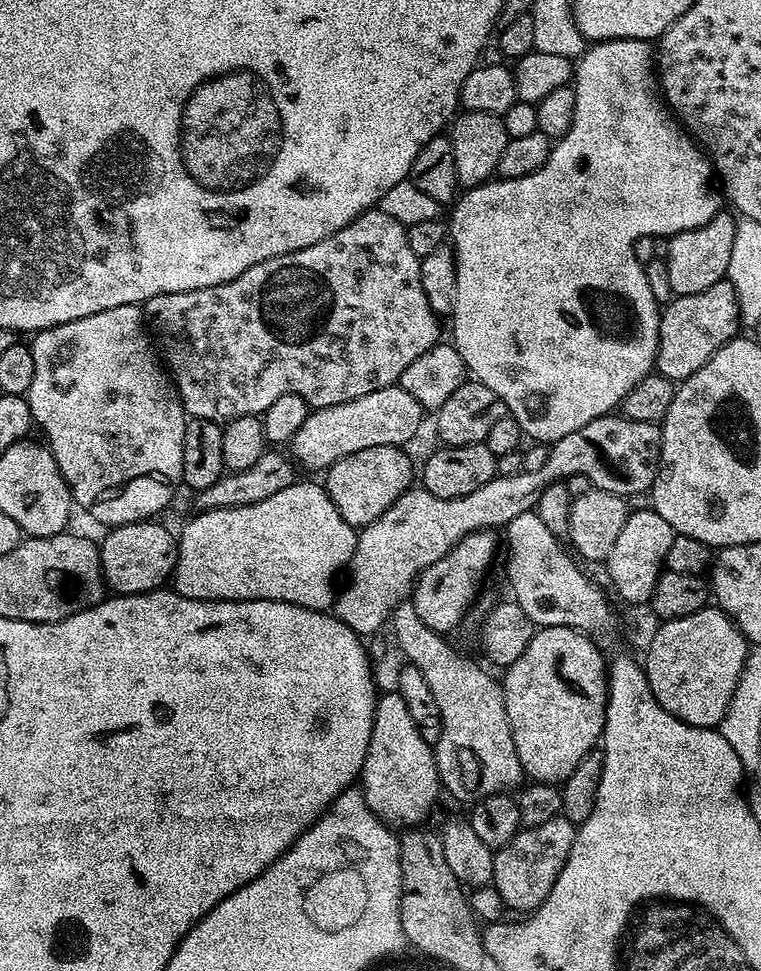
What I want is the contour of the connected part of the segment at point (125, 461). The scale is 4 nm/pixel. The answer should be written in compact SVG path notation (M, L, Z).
M139 304L114 306L114 310L102 310L98 314L90 314L86 318L78 318L74 322L59 324L53 328L45 328L31 337L30 347L34 354L34 382L30 382L30 390L26 399L32 419L44 431L43 439L51 448L58 462L61 474L66 478L68 489L72 492L73 501L80 504L103 526L133 524L139 520L152 520L176 496L176 487L180 488L183 478L183 442L189 417L184 410L184 403L176 392L175 383L170 379L165 365L152 353L153 341L146 327L146 317Z

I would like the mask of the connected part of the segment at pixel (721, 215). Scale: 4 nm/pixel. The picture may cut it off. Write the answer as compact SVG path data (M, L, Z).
M721 210L714 218L710 218L710 222L706 222L706 226L679 232L667 241L666 261L673 297L699 294L701 290L706 290L727 277L738 223L737 217L732 216L727 216L727 211Z

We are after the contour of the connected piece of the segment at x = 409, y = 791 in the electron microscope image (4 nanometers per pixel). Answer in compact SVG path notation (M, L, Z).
M395 690L389 692L389 696L381 695L376 701L374 730L370 734L370 746L366 750L366 762L362 766L358 780L362 785L362 791L370 810L379 820L384 821L389 826L395 826L395 824L420 826L425 823L424 819L431 814L432 807L435 806L440 792L442 796L440 775L436 769L436 754L433 745L424 741L422 734L418 734L416 724L406 715L399 692Z

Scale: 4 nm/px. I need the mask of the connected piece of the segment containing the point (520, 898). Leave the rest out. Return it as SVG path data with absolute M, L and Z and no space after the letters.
M564 815L542 822L542 826L521 827L515 838L506 846L495 849L492 885L502 894L505 909L520 914L531 914L548 897L570 850L574 846L577 825L572 824Z

